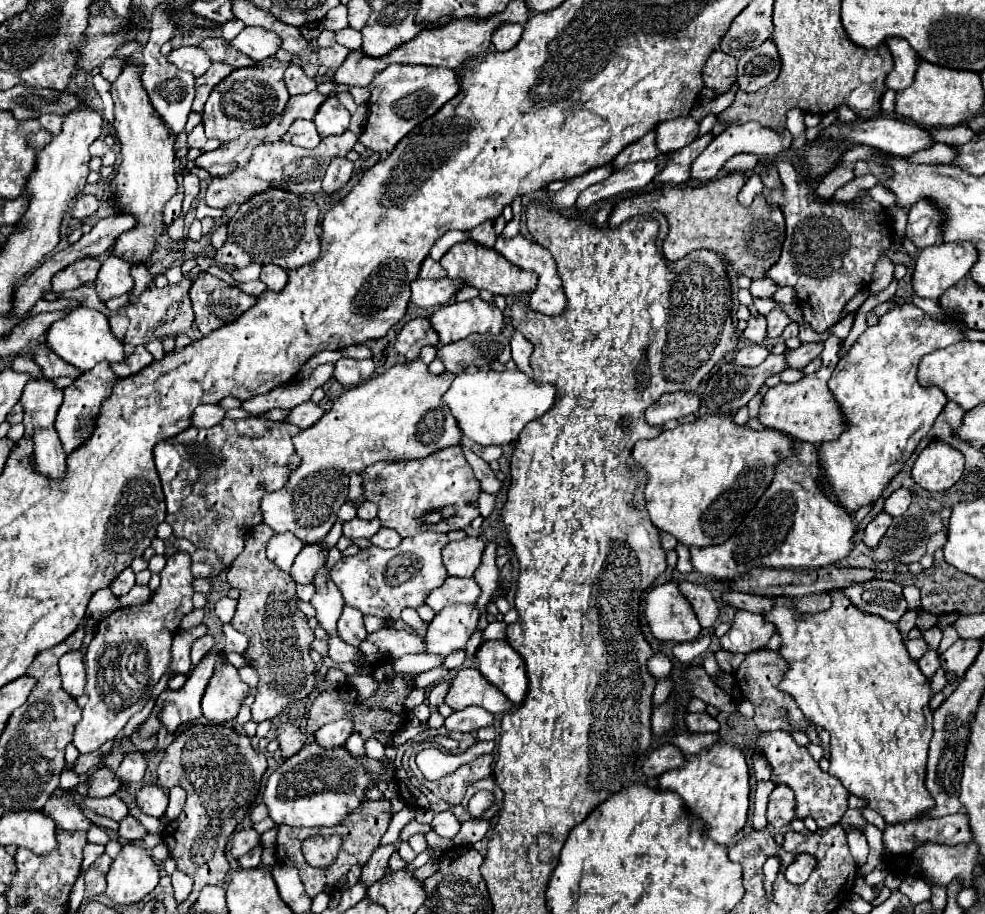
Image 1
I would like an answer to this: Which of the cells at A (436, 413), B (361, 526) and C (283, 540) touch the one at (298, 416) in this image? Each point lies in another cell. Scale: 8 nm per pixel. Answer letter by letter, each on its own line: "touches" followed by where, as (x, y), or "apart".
A: touches (314, 423)
B: apart
C: apart

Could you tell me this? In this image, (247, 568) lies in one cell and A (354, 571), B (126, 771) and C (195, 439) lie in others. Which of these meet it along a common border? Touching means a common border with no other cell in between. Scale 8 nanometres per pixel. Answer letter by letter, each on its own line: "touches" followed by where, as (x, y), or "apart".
A: apart
B: apart
C: touches (238, 553)

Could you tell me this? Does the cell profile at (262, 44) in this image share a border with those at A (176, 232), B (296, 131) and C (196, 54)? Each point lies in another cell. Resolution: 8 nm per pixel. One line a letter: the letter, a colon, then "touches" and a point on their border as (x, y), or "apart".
A: apart
B: apart
C: apart

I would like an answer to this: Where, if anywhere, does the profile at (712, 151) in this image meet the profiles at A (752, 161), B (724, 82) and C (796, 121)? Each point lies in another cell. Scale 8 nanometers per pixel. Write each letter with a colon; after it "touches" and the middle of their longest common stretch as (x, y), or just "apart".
A: touches (740, 153)
B: apart
C: touches (791, 135)

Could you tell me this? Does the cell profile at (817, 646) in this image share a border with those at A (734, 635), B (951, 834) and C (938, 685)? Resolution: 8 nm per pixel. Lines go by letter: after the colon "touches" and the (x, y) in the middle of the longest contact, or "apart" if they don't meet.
A: touches (769, 621)
B: touches (904, 821)
C: touches (929, 686)

